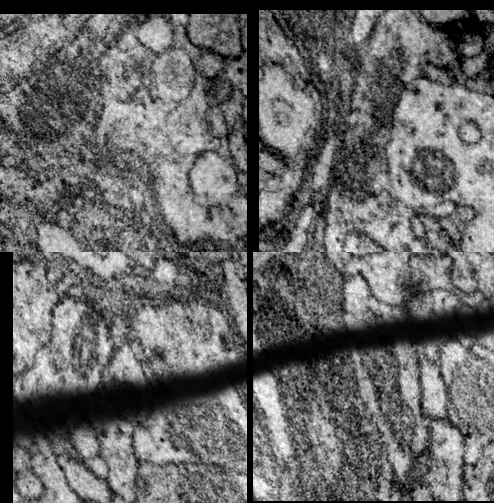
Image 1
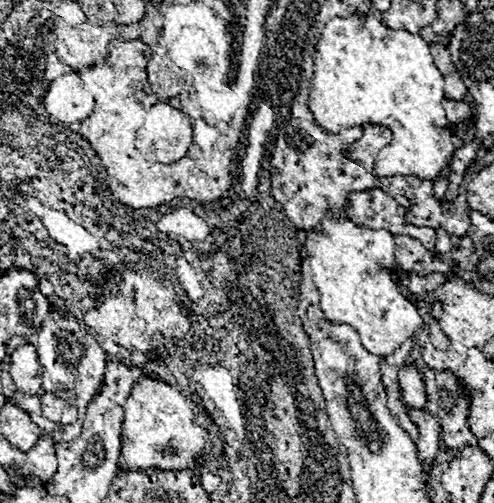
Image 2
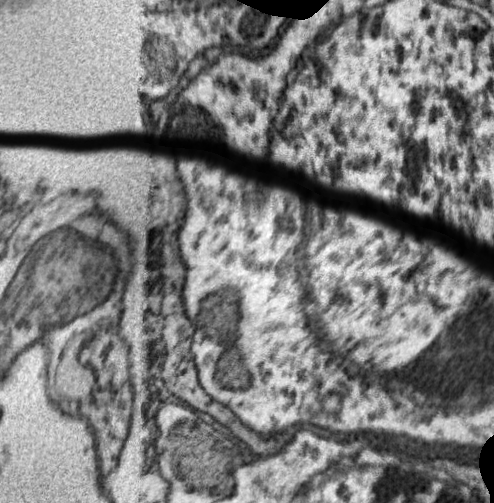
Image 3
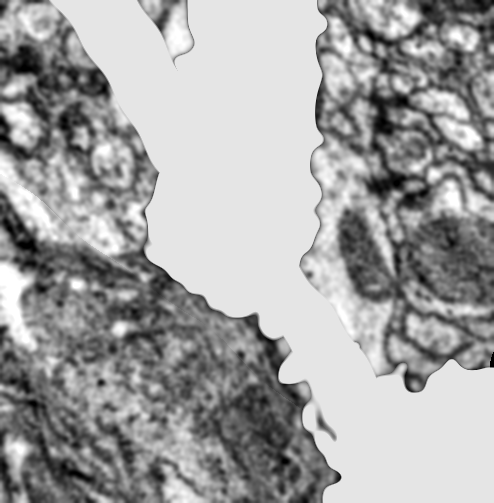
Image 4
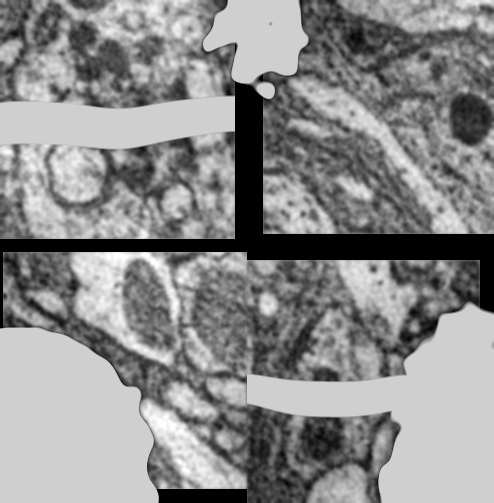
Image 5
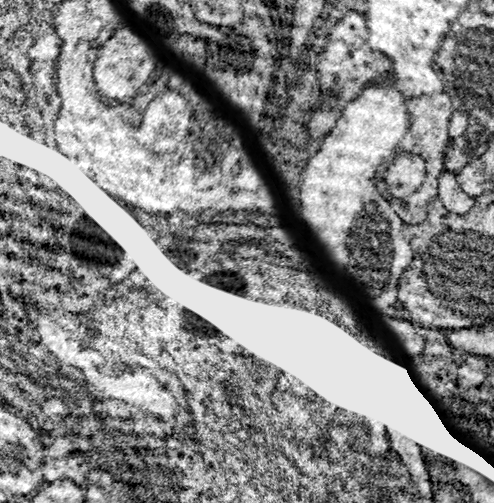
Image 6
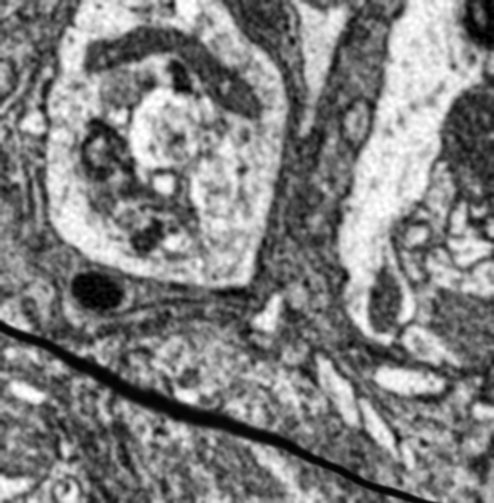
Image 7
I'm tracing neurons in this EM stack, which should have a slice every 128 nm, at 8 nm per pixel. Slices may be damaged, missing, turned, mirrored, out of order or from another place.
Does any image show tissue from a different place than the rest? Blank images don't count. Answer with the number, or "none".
3

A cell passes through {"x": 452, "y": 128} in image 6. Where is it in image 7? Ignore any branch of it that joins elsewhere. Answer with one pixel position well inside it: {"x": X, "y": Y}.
{"x": 465, "y": 240}

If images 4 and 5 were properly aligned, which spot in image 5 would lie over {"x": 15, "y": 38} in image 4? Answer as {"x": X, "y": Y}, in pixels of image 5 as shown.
{"x": 76, "y": 41}

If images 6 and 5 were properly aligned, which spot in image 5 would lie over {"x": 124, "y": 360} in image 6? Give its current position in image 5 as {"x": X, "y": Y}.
{"x": 399, "y": 160}

